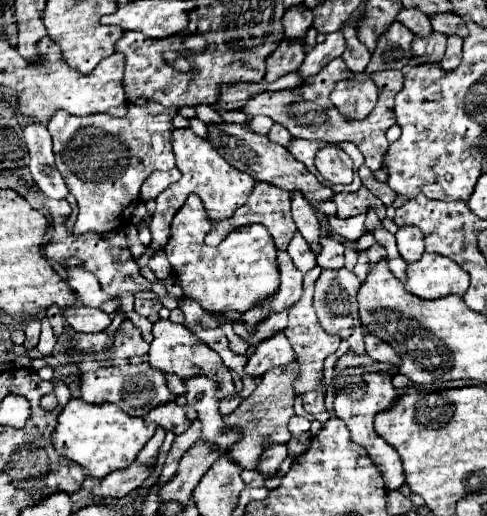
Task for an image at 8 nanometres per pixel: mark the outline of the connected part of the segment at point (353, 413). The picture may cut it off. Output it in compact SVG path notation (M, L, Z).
M350 366L350 368L344 368L334 378L334 388L336 388L334 410L336 410L336 416L340 420L344 420L344 424L348 426L348 430L352 434L350 438L368 450L368 456L382 472L386 488L390 488L390 490L400 488L404 484L404 472L400 466L400 458L398 458L396 450L392 450L392 446L388 446L388 442L384 442L374 432L374 426L372 426L374 414L378 414L380 410L388 410L388 406L394 406L398 402L398 390L392 386L392 376L366 372L362 366Z

